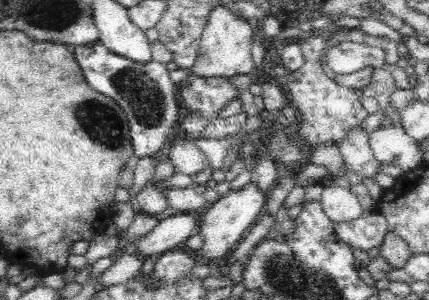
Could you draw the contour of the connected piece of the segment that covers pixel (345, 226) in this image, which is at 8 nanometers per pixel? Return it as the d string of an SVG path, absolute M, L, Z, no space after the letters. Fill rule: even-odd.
M380 213L362 215L354 221L333 222L335 237L348 245L358 247L366 253L372 247L380 247L388 233L386 216Z

